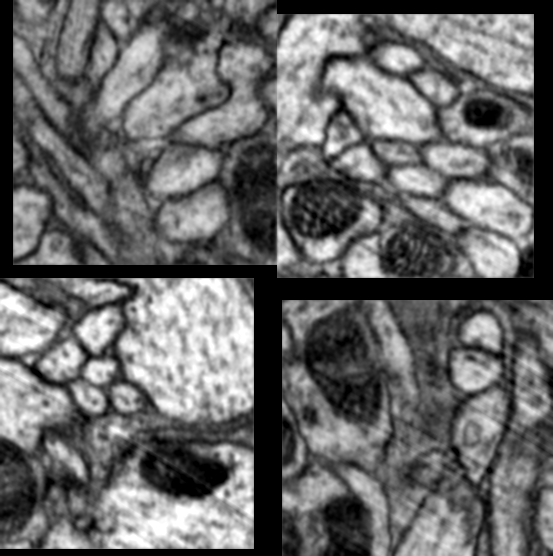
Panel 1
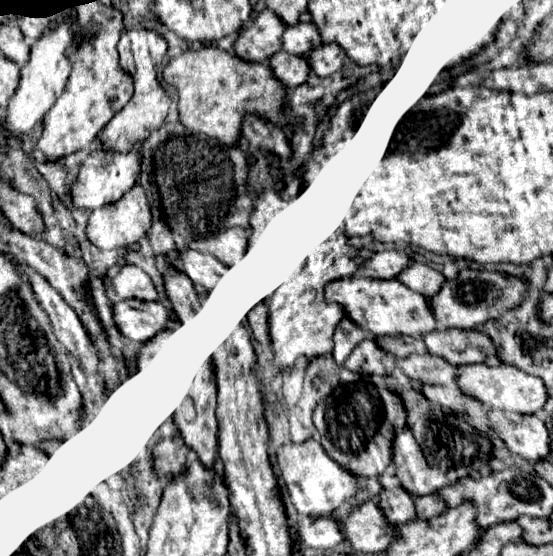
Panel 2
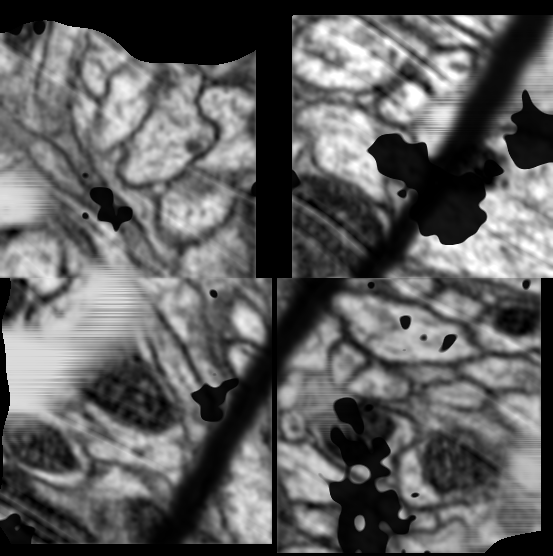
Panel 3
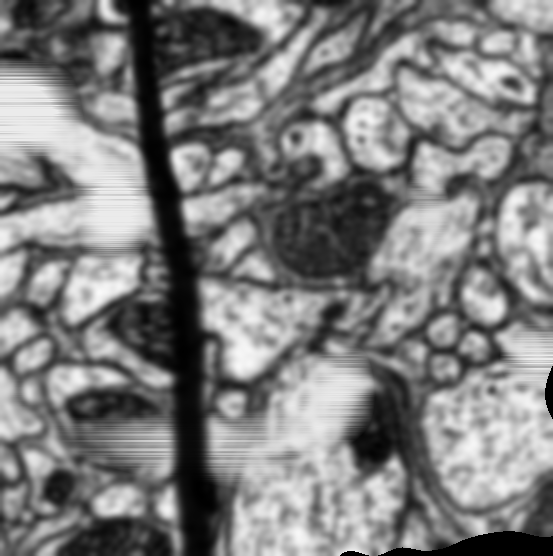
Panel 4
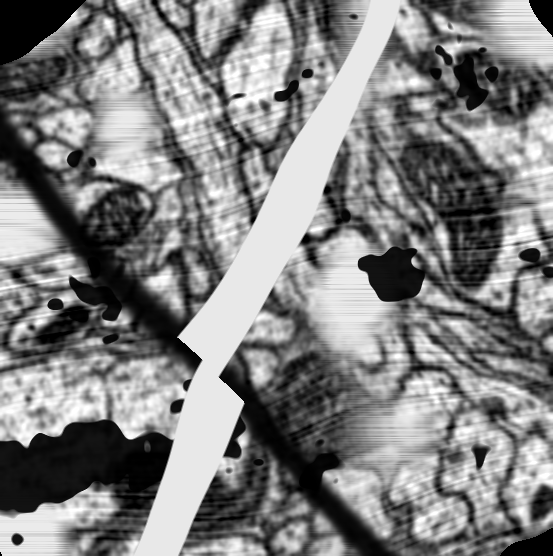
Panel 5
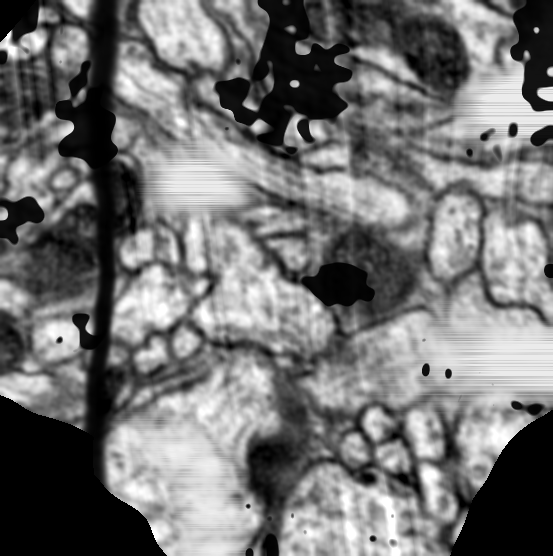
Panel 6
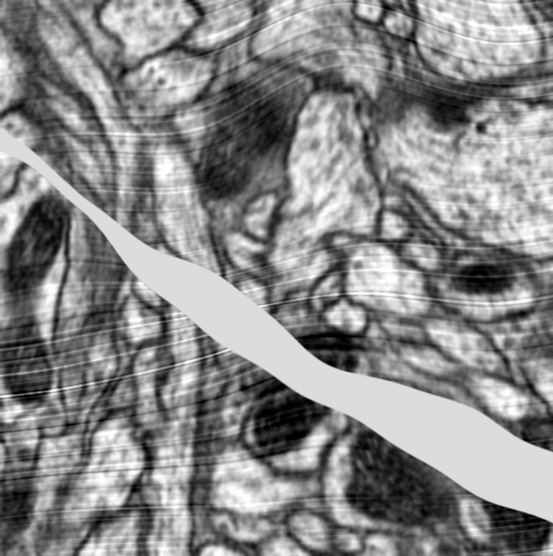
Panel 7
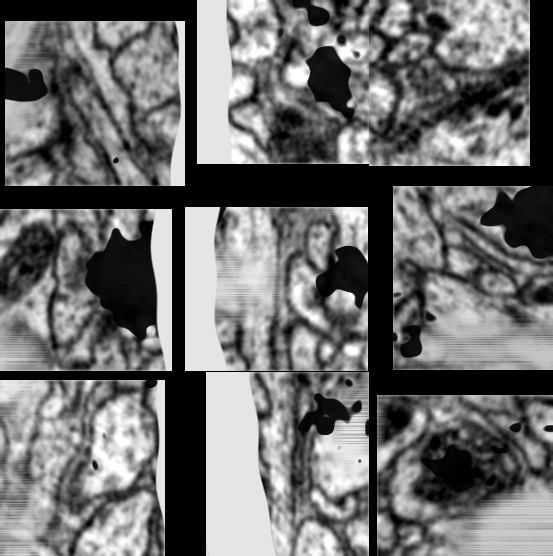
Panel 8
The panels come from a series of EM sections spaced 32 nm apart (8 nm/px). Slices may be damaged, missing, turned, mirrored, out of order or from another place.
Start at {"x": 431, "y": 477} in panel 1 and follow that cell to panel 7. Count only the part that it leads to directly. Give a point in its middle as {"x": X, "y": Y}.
{"x": 123, "y": 396}

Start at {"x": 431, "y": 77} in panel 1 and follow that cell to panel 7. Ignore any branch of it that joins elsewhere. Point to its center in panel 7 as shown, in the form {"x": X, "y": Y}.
{"x": 419, "y": 253}

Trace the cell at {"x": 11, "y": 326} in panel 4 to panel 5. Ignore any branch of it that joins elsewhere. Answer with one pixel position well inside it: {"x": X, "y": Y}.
{"x": 71, "y": 123}

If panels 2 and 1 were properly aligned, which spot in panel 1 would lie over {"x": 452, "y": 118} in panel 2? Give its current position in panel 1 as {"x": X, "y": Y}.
{"x": 220, "y": 470}

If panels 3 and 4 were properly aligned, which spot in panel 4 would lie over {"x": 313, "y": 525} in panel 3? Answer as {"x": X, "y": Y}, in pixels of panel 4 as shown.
{"x": 45, "y": 272}

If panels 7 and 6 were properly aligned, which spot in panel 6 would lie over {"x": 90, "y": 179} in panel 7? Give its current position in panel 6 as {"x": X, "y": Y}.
{"x": 441, "y": 128}

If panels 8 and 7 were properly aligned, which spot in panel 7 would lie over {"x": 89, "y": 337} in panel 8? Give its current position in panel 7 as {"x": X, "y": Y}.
{"x": 86, "y": 339}

